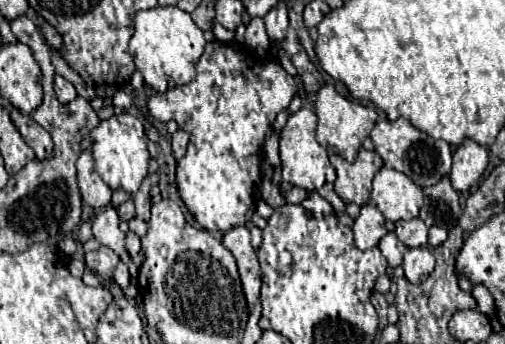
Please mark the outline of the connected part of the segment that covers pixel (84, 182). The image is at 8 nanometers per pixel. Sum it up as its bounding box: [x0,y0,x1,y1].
[76,151,112,209]

